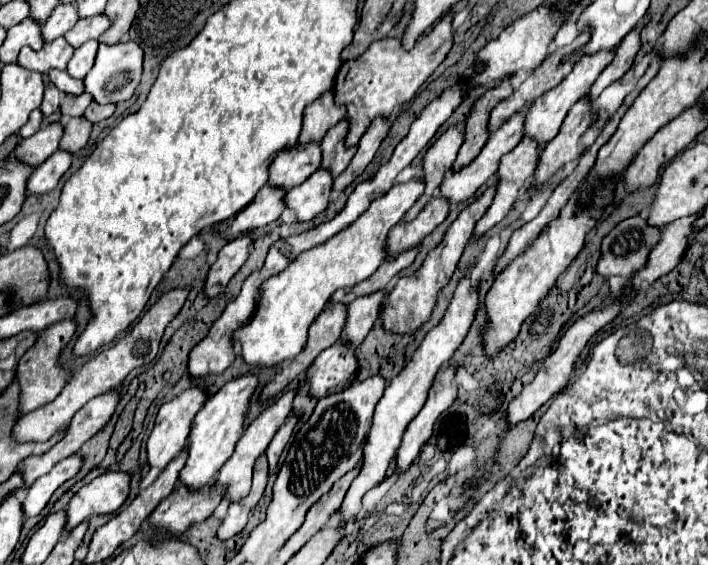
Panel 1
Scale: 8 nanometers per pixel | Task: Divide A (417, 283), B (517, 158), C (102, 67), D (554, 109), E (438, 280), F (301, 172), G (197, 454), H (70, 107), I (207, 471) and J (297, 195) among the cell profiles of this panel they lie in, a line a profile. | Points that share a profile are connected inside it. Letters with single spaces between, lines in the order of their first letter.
A E
B
C
D
F
G I
H
J

